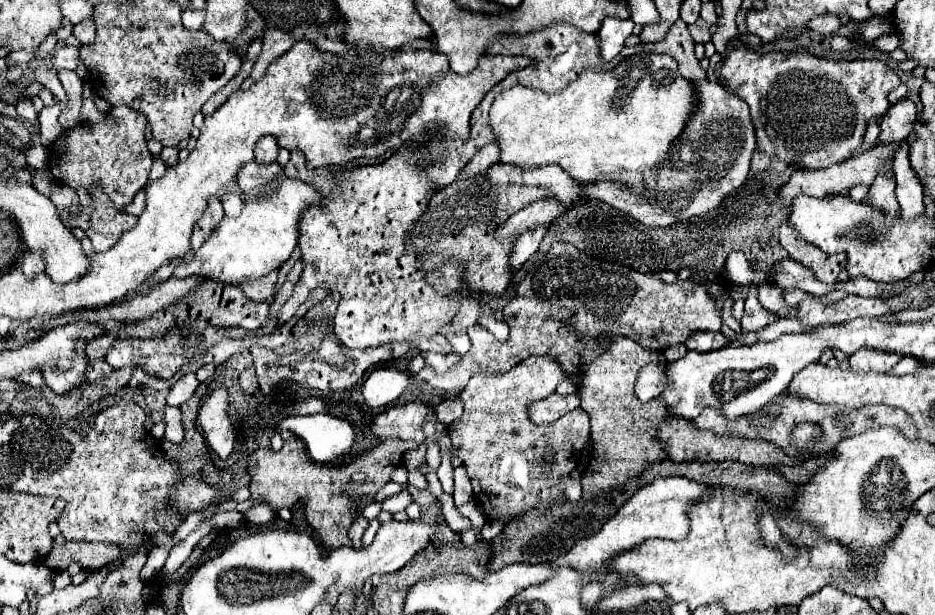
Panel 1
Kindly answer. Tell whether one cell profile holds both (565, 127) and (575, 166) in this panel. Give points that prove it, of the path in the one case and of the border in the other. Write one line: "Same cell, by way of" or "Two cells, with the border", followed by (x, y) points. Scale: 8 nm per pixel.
Same cell, by way of (569, 148)

